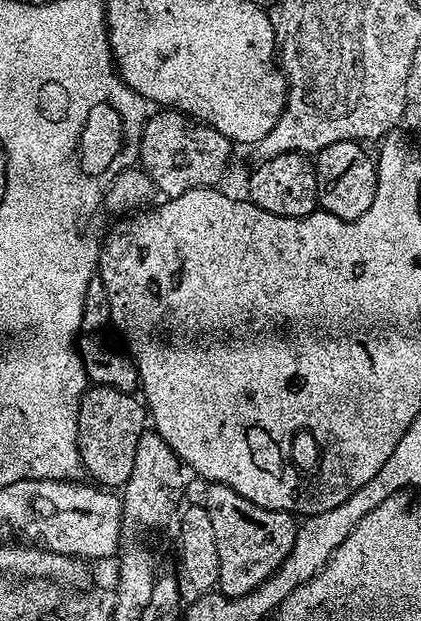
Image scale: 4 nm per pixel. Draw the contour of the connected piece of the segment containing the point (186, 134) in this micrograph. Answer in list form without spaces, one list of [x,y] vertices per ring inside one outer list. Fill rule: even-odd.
[[[155,110],[148,115],[147,122],[143,126],[143,136],[139,139],[139,160],[143,171],[149,173],[151,181],[156,189],[164,197],[180,196],[189,190],[198,188],[214,188],[220,182],[219,179],[227,172],[227,163],[231,160],[232,141],[225,138],[217,130],[213,130],[207,124],[192,120],[185,112],[174,110]]]

